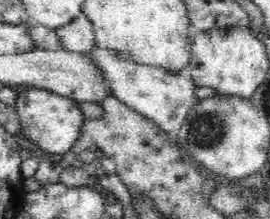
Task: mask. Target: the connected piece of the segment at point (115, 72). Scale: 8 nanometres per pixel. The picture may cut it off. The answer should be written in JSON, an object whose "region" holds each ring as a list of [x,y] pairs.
{"region":[[[94,47],[87,55],[96,66],[102,68],[106,80],[112,84],[112,95],[120,98],[140,114],[154,120],[164,131],[179,131],[190,109],[200,103],[198,86],[194,84],[189,74],[174,74],[160,66],[138,65],[99,47]]]}

